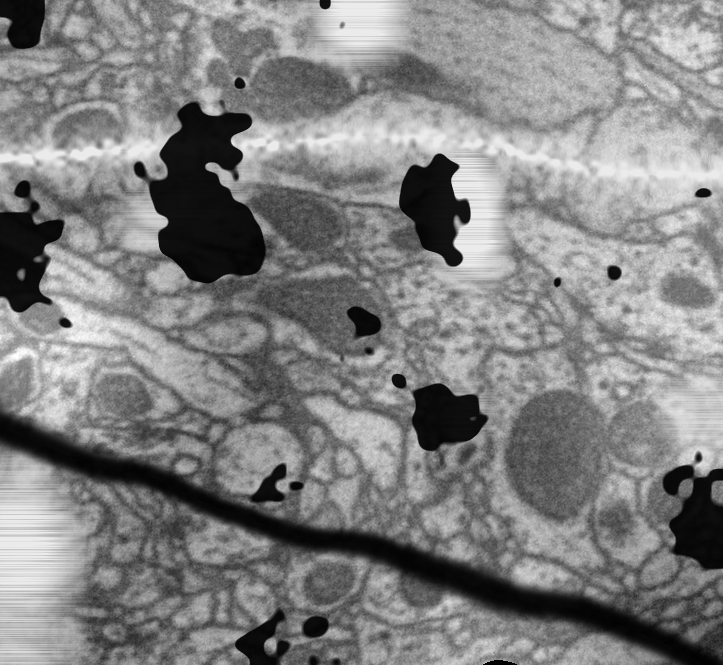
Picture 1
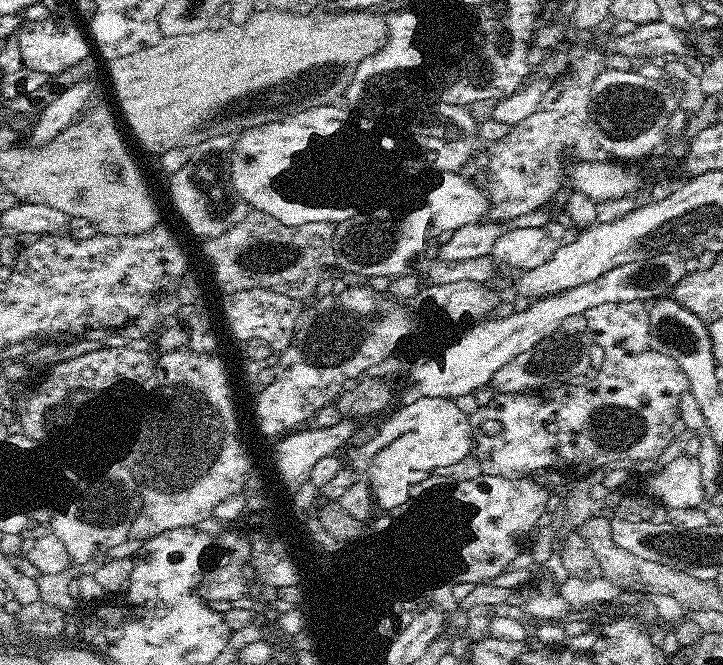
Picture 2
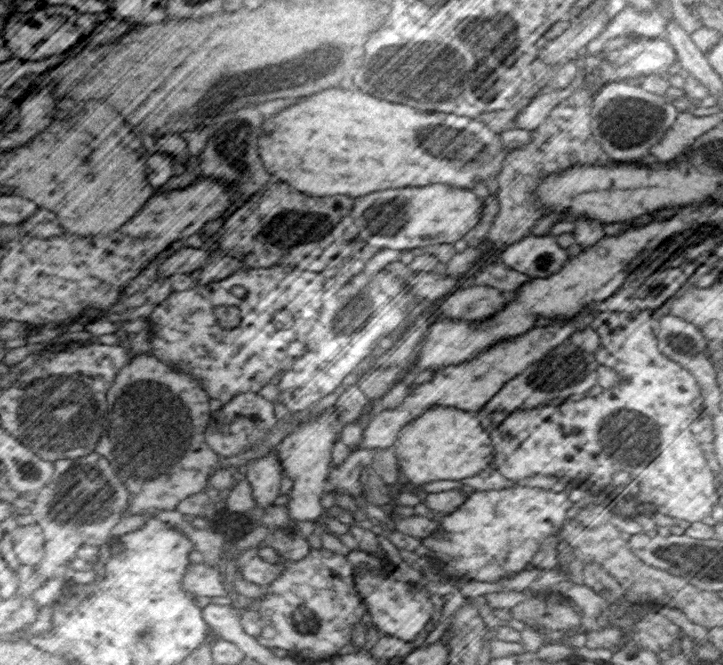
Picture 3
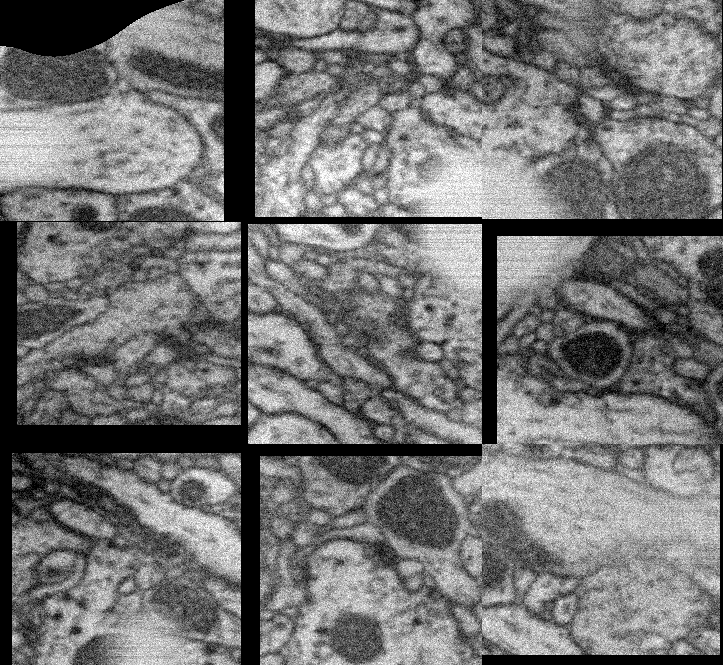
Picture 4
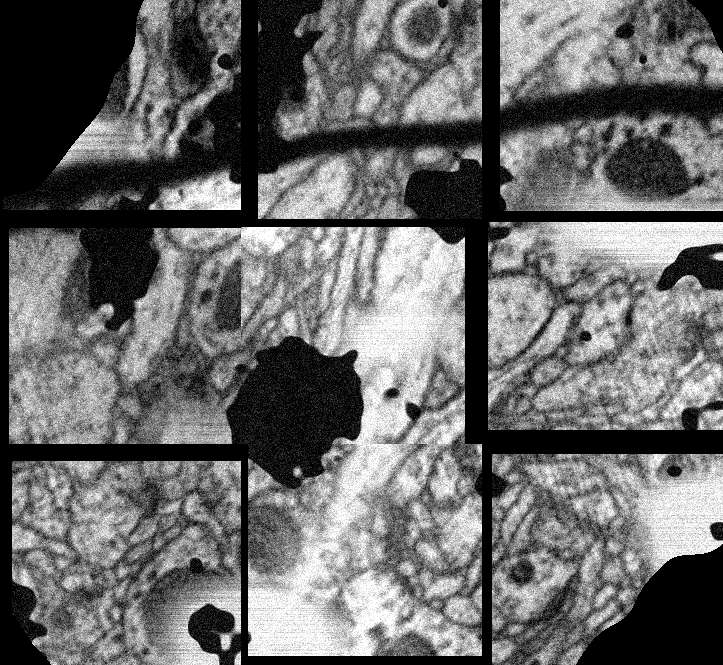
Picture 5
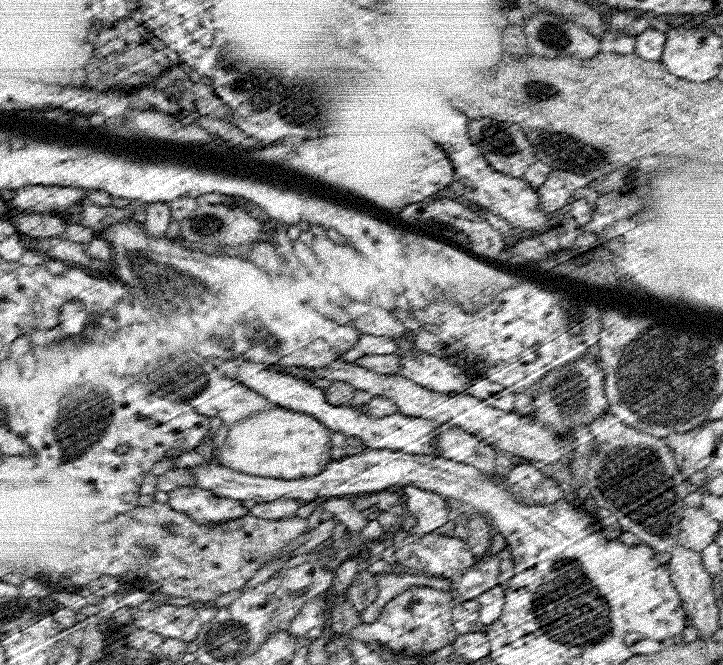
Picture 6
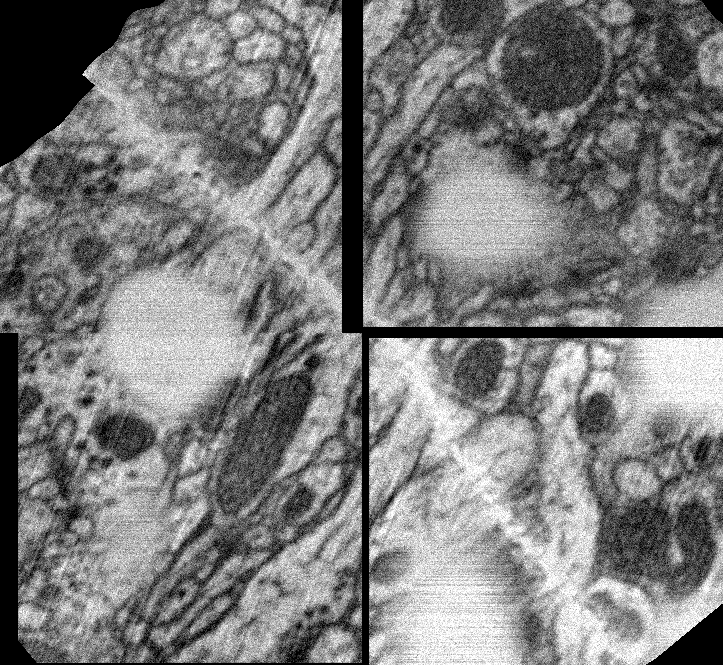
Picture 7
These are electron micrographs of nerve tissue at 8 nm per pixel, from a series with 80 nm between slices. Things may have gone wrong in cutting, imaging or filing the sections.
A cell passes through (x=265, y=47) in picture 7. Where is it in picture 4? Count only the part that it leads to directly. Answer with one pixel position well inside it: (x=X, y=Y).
(x=287, y=593)

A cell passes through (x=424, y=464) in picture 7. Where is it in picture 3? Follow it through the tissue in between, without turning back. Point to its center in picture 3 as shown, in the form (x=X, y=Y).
(x=405, y=219)

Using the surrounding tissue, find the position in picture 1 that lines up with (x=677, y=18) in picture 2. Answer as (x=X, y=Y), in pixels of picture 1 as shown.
(x=47, y=40)

